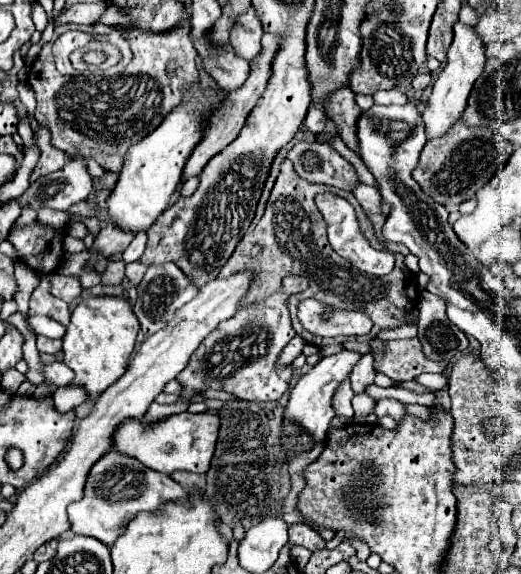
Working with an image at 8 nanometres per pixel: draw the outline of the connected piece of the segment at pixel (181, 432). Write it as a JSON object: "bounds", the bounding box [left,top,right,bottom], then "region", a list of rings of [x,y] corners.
{"bounds":[114,413,220,475],"region":[[[180,413],[154,425],[144,425],[140,419],[130,419],[114,435],[114,449],[138,459],[154,471],[162,471],[168,475],[174,471],[206,473],[210,469],[210,459],[214,455],[218,427],[220,419],[214,413]]]}

